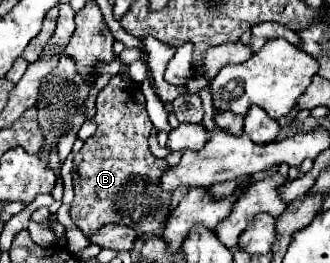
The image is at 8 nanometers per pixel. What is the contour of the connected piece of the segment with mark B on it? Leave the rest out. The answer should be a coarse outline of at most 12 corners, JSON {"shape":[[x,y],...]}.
{"shape":[[116,75],[74,157],[70,217],[162,231],[172,193],[154,179],[152,121]]}

